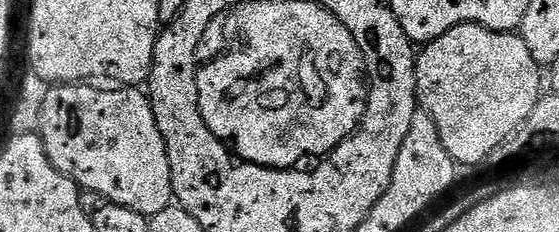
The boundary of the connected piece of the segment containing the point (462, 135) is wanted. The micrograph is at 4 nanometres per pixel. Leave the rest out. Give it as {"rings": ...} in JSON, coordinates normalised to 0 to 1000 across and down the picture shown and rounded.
{"rings":[[[837,95],[830,112],[805,121],[805,138],[798,138],[791,155],[778,164],[773,181],[764,185],[764,194],[746,228],[744,418],[750,453],[776,517],[776,534],[784,534],[784,586],[791,586],[791,621],[798,638],[798,655],[805,655],[805,672],[825,720],[852,711],[857,720],[869,690],[869,672],[877,672],[877,655],[884,655],[884,638],[891,638],[891,621],[898,621],[905,608],[907,595],[950,500],[955,483],[955,466],[966,444],[970,418],[970,384],[966,388],[966,319],[970,319],[970,289],[955,259],[955,241],[948,241],[948,207],[941,207],[937,168],[930,159],[928,142],[903,138],[898,129],[871,129],[866,112],[852,112],[846,95]]]}

